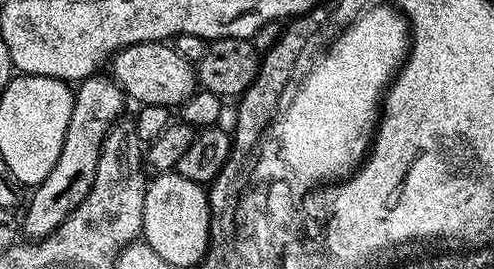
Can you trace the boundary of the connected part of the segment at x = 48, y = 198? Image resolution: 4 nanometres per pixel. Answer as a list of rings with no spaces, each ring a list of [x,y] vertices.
[[[96,75],[78,82],[74,95],[73,111],[57,163],[48,177],[32,190],[29,207],[21,219],[22,232],[27,233],[30,240],[39,240],[51,234],[84,201],[85,195],[89,195],[97,175],[103,141],[115,122],[124,116],[125,94],[110,75]]]

